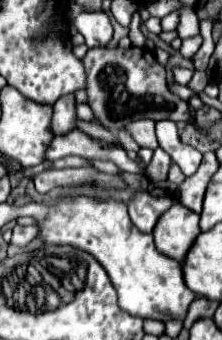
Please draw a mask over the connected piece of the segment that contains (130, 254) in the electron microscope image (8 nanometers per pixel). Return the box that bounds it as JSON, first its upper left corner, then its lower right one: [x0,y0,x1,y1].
[19,198,197,322]

